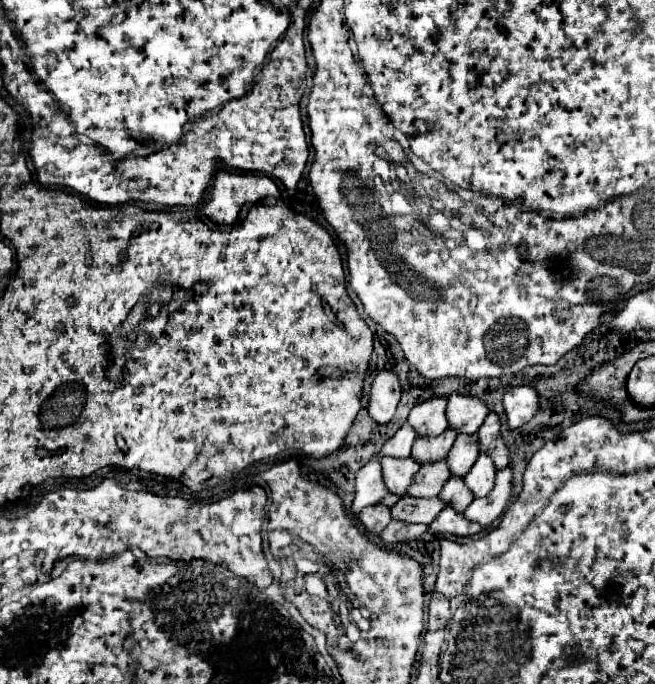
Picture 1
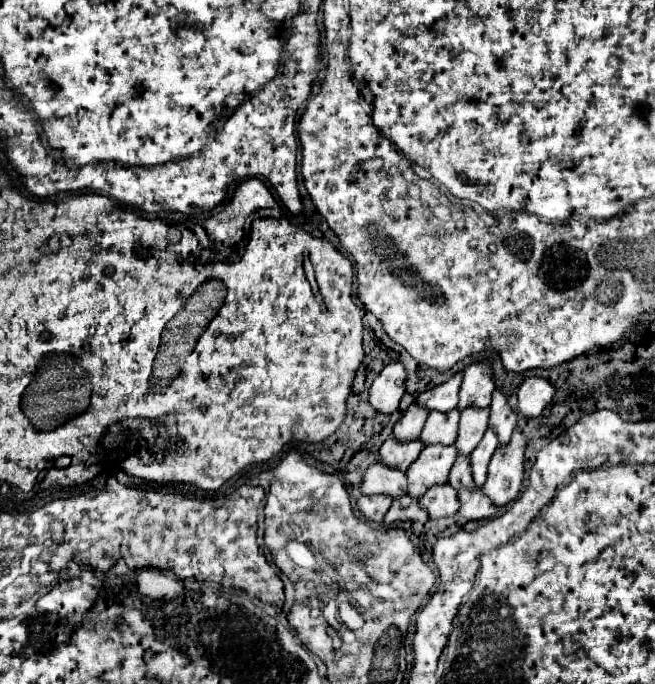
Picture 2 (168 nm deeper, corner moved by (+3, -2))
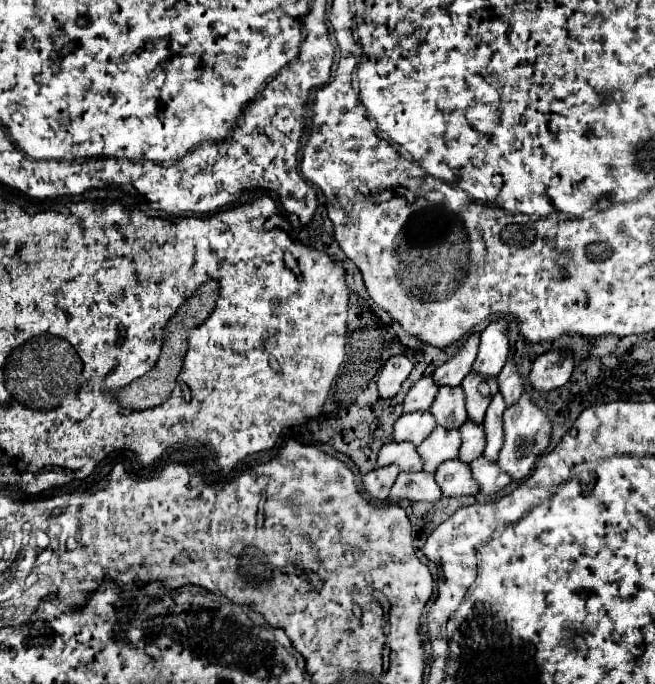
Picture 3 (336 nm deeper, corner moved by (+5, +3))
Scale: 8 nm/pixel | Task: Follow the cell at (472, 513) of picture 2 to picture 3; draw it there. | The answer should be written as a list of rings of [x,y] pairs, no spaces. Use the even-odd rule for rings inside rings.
[[[483,455],[479,459],[475,459],[475,463],[471,463],[471,471],[473,471],[473,477],[477,479],[477,483],[481,485],[481,493],[485,493],[485,495],[501,491],[511,483],[511,475],[507,475],[505,471],[499,471],[499,467],[495,467],[495,461],[487,463],[487,459],[483,459]]]

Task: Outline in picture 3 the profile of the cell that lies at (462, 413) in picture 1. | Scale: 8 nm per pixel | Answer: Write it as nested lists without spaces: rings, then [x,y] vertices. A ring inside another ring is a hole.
[[[497,319],[491,321],[485,331],[481,333],[481,345],[479,345],[479,355],[473,363],[473,371],[481,373],[483,377],[493,377],[499,375],[503,369],[507,355],[509,355],[509,337],[507,337],[509,321],[507,319]]]

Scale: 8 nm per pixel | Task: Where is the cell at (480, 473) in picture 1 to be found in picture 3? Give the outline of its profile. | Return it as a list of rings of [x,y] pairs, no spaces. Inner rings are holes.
[[[495,393],[493,401],[487,409],[485,415],[485,435],[487,435],[487,445],[483,455],[489,459],[499,457],[499,447],[503,447],[503,411],[505,411],[505,401],[503,395]]]

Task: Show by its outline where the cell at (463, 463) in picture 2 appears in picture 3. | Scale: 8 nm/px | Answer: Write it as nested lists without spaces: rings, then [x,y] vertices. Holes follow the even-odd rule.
[[[467,419],[463,423],[463,427],[459,427],[461,431],[461,449],[459,449],[459,459],[465,463],[471,463],[473,459],[477,459],[483,453],[483,423],[471,423],[471,419]]]

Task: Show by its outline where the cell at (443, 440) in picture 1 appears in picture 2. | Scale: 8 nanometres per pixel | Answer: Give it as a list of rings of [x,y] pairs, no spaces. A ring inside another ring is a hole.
[[[455,408],[453,412],[431,412],[423,432],[421,432],[421,442],[425,446],[429,444],[443,444],[449,446],[457,438],[457,422],[459,422],[459,410]]]

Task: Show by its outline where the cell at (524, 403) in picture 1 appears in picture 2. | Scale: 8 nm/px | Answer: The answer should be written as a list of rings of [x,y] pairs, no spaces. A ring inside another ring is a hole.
[[[527,378],[517,392],[517,414],[537,418],[541,410],[551,402],[555,388],[543,378]]]

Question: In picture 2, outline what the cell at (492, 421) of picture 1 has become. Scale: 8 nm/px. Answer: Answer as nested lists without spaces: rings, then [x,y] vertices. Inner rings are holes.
[[[499,390],[493,392],[493,402],[491,402],[489,410],[491,410],[489,412],[489,428],[495,430],[499,444],[507,444],[511,440],[511,434],[513,434],[515,422],[517,422],[515,410],[509,408],[505,394]]]

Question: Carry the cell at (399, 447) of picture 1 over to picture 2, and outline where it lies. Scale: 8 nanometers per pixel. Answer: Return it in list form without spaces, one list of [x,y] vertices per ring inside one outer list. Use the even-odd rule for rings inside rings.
[[[417,404],[409,406],[407,412],[401,416],[401,420],[393,428],[393,438],[395,440],[415,440],[419,438],[419,432],[427,420],[429,412]]]

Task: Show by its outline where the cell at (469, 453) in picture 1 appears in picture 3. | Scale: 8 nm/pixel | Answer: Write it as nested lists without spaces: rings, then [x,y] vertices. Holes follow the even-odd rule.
[[[473,371],[463,379],[461,383],[467,399],[467,413],[475,423],[483,421],[483,415],[497,393],[497,383],[495,379],[483,379],[481,375],[475,375]]]

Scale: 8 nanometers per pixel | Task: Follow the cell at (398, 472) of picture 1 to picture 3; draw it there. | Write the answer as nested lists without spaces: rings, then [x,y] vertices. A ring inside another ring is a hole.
[[[429,411],[403,413],[395,423],[393,441],[409,441],[413,445],[419,445],[423,439],[427,439],[435,425],[435,417]]]

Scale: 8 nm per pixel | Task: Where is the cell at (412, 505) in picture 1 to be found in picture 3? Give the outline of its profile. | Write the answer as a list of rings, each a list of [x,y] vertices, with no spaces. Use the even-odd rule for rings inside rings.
[[[449,459],[441,463],[435,471],[435,479],[443,491],[443,497],[461,497],[461,495],[477,495],[479,483],[471,479],[469,463],[461,459]]]

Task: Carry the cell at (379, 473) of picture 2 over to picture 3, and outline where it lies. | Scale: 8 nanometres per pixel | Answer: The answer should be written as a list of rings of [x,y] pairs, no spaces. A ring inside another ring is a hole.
[[[389,441],[381,451],[377,459],[377,467],[385,467],[397,463],[403,471],[421,471],[423,459],[417,453],[417,447],[413,443],[393,443]]]

